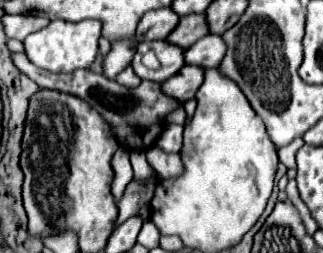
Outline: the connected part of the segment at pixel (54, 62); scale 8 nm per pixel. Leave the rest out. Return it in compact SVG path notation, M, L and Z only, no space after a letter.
M52 20L46 28L30 34L24 40L24 52L32 64L44 68L48 72L74 72L80 68L88 68L98 54L98 38L100 38L100 22L98 20Z

